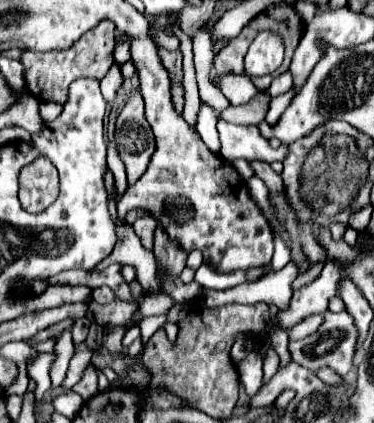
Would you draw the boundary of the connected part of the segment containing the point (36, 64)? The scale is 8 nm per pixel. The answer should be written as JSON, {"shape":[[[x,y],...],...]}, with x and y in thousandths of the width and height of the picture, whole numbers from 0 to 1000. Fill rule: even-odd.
{"shape":[[[267,50],[257,64],[246,64],[235,78],[225,78],[187,116],[166,121],[128,121],[128,125],[86,125],[70,121],[53,139],[64,154],[70,208],[96,234],[107,239],[150,239],[171,243],[182,225],[182,201],[214,182],[257,182],[273,187],[278,173],[289,173],[294,154],[305,149],[299,116],[305,116],[305,78],[310,64],[299,50]]]}

